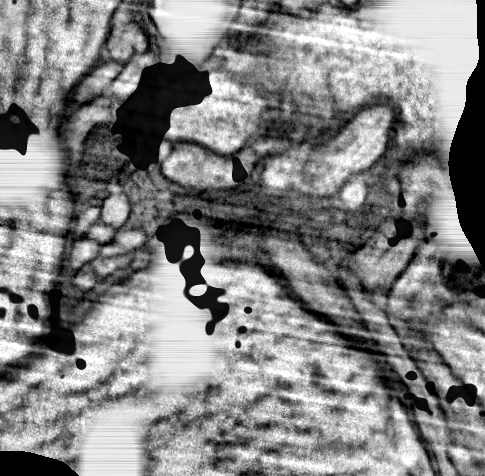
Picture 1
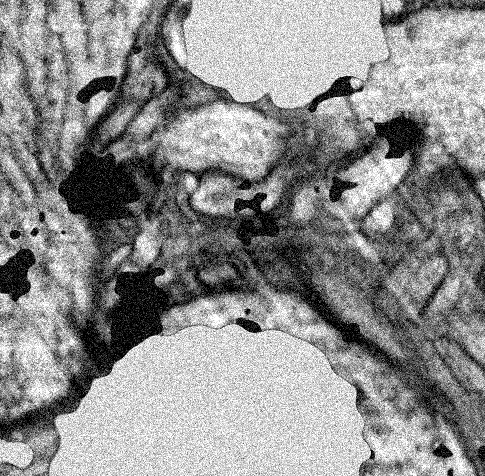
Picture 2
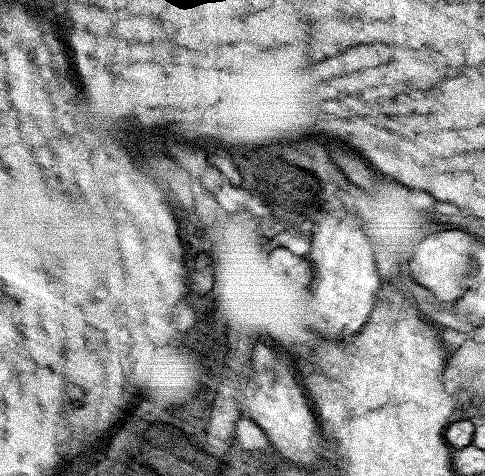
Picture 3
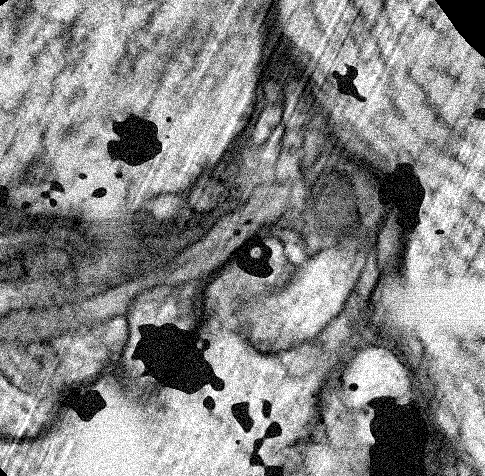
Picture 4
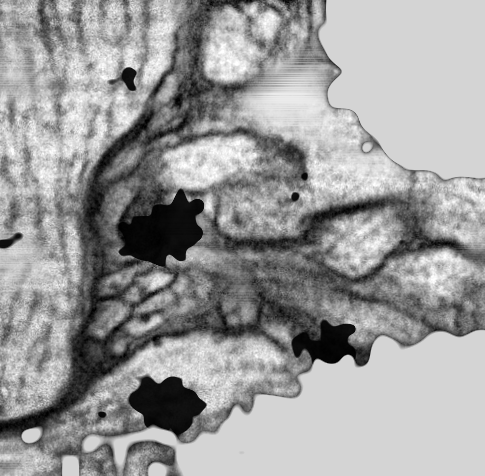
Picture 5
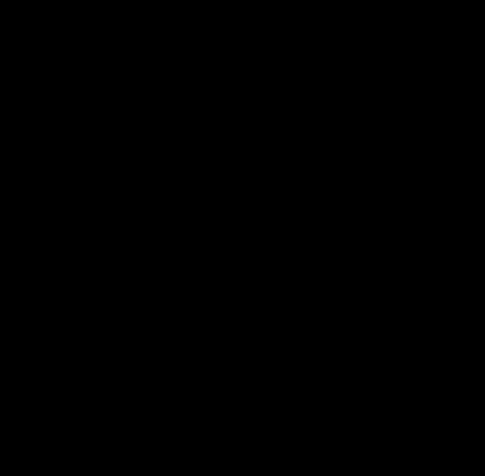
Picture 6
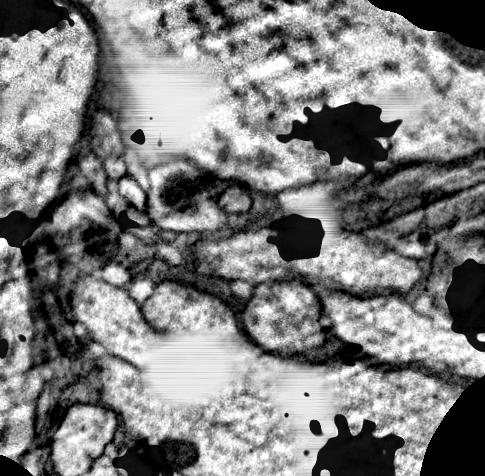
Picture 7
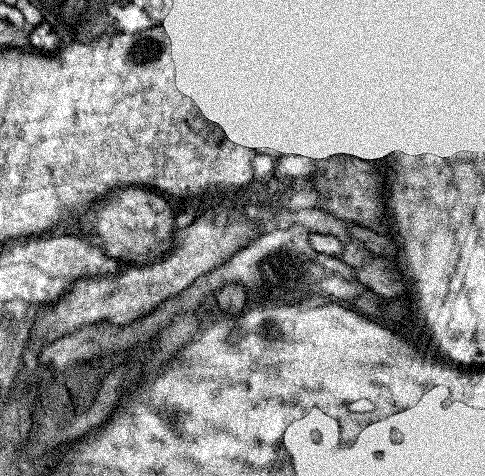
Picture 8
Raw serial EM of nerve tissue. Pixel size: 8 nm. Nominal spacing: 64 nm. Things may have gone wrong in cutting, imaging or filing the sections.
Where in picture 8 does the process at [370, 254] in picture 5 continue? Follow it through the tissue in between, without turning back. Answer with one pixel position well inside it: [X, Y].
[137, 225]

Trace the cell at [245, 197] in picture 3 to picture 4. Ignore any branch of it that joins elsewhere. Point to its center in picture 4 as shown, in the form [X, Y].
[287, 169]

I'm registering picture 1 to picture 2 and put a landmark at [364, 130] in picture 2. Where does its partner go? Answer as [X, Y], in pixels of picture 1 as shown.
[340, 110]

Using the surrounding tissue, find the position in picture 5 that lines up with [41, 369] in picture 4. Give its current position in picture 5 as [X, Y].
[477, 286]

